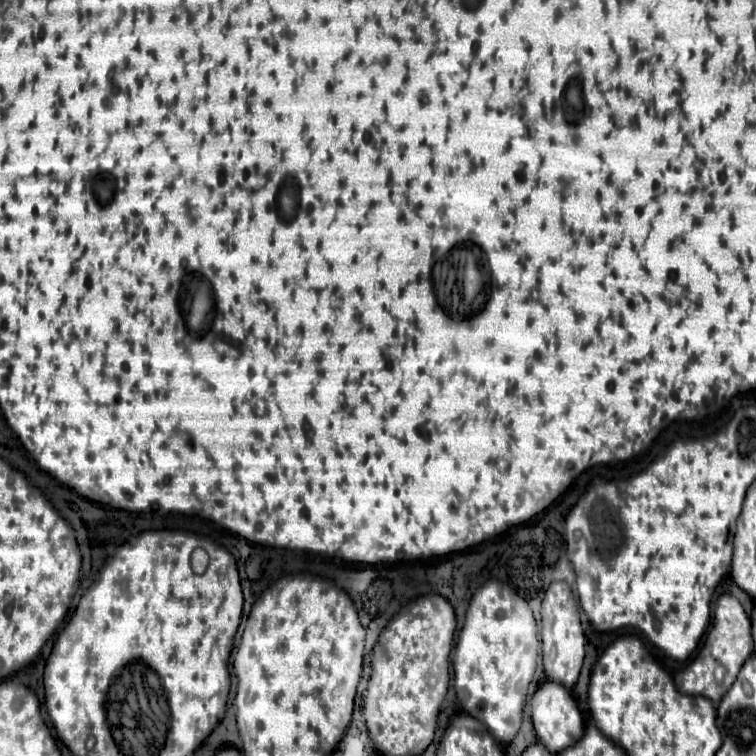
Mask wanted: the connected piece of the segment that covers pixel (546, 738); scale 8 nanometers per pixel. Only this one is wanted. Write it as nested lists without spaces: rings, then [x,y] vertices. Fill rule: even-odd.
[[[546,681],[546,683],[538,685],[534,695],[530,697],[530,707],[532,707],[532,723],[536,729],[538,741],[544,747],[548,747],[552,753],[560,753],[562,749],[574,745],[582,737],[582,731],[584,731],[582,715],[578,711],[574,697],[570,695],[570,691],[566,687],[562,687],[562,683]]]

